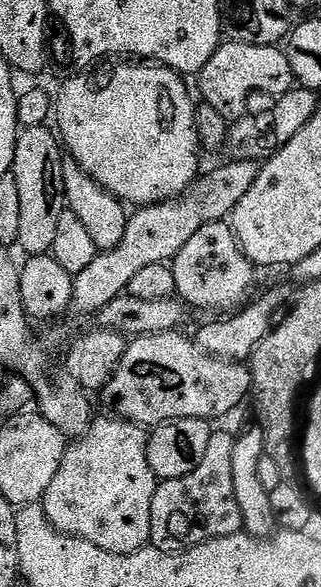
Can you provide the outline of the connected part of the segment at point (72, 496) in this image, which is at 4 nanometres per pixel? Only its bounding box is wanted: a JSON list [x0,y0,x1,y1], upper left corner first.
[41,420,157,557]

